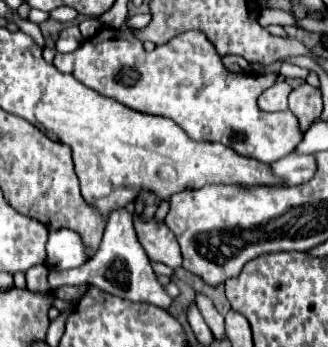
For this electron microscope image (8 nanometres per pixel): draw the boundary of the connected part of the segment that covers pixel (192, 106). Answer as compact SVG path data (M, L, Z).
M100 29L94 37L82 41L82 45L72 53L56 53L54 57L56 69L60 73L68 73L82 81L86 87L94 89L100 95L116 99L118 103L148 115L162 115L172 119L176 125L184 127L186 135L196 141L216 141L222 143L244 157L258 159L262 163L278 161L280 157L294 151L294 147L302 141L298 121L290 111L266 113L258 107L258 95L268 89L276 75L246 75L246 73L228 73L214 45L208 41L204 31L184 31L176 35L172 41L158 45L154 51L146 51L142 43L130 33L120 29Z

